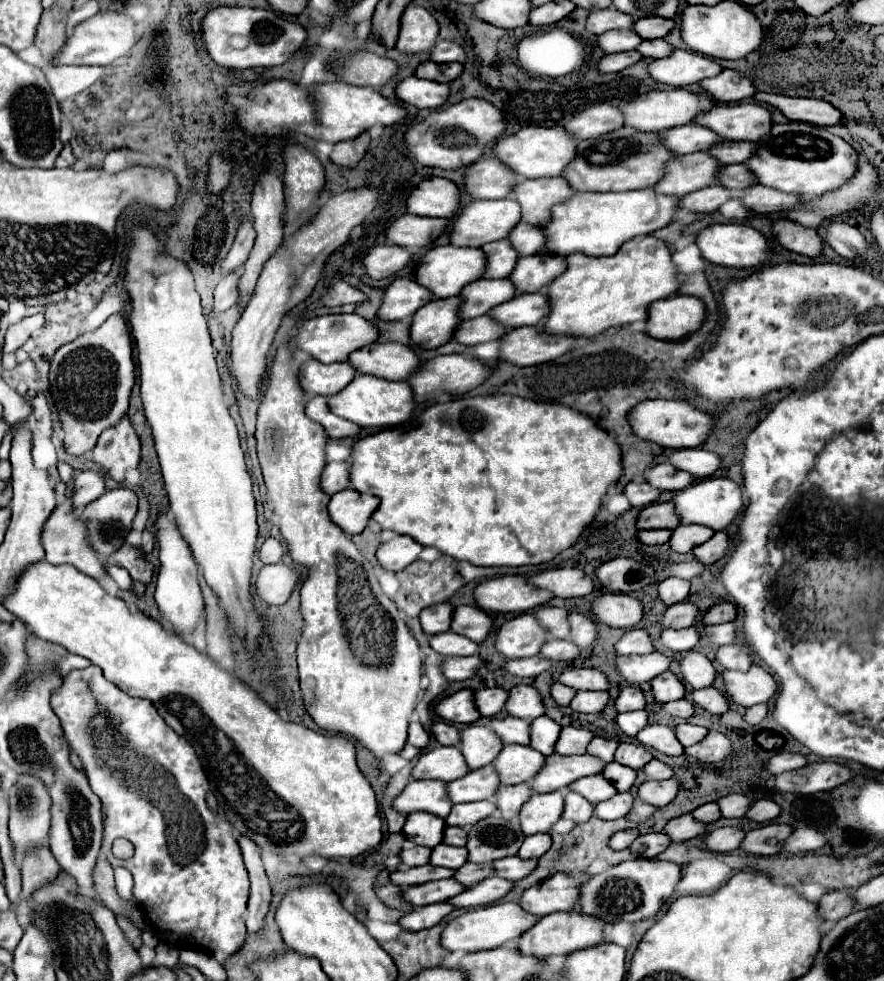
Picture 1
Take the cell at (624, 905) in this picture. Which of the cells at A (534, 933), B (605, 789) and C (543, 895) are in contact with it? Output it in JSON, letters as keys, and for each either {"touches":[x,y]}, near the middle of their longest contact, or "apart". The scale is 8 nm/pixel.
{"A":{"touches":[591,916]},"B":"apart","C":{"touches":[579,891]}}

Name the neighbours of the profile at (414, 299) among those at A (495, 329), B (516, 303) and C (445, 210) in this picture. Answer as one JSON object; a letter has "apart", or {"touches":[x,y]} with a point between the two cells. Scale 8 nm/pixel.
{"A":"apart","B":"apart","C":"apart"}

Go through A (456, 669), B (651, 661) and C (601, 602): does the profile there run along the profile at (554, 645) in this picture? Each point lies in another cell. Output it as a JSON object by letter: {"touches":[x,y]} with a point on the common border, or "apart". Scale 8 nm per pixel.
{"A":"apart","B":"apart","C":"apart"}

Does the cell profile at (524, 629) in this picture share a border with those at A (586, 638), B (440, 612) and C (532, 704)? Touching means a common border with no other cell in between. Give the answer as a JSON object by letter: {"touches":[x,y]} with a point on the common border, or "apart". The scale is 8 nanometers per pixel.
{"A":"apart","B":"apart","C":"apart"}

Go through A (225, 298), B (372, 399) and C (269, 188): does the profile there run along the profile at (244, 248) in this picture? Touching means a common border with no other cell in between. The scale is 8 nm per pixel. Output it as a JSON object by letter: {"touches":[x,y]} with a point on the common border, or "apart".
{"A":{"touches":[231,272]},"B":"apart","C":{"touches":[253,241]}}

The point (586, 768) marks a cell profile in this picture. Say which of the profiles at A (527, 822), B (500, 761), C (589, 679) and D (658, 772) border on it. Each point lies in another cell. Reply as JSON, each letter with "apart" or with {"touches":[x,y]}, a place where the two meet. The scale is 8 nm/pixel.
{"A":{"touches":[548,792]},"B":{"touches":[539,770]},"C":"apart","D":"apart"}

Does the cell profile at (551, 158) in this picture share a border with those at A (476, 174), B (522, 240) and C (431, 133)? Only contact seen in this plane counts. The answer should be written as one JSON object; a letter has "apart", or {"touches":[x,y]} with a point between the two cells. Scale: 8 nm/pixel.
{"A":{"touches":[505,167]},"B":"apart","C":{"touches":[496,141]}}

